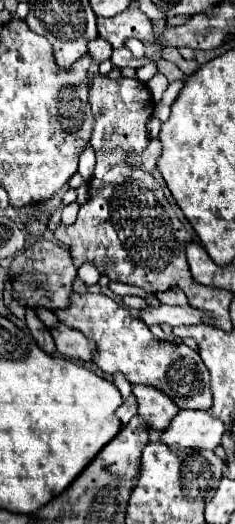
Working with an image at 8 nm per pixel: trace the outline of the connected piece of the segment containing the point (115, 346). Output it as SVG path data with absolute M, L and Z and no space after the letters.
M72 294L68 308L56 310L54 314L60 322L80 330L86 338L96 342L94 362L102 372L122 372L130 384L154 386L180 410L210 410L210 374L198 352L194 352L190 346L152 340L152 332L142 320L130 318L126 308L120 308L104 294Z

